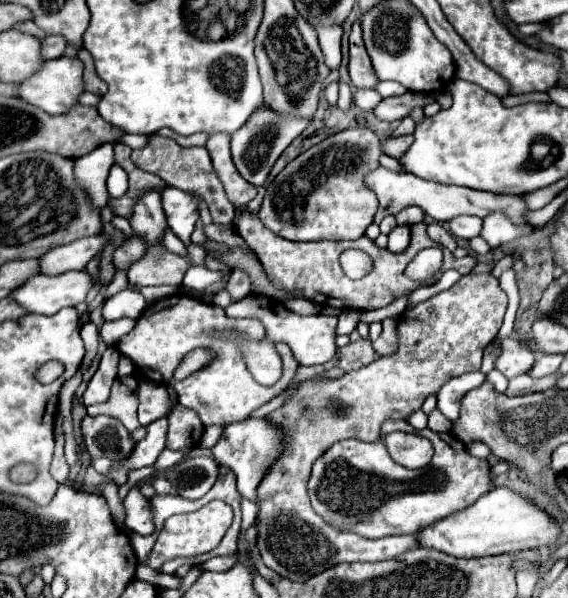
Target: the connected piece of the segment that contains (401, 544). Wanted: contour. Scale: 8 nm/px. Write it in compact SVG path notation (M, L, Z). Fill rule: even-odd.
M491 273L463 275L451 289L441 291L441 293L433 295L431 299L427 299L427 301L407 309L403 315L399 315L399 349L395 355L379 357L371 365L361 367L357 371L349 371L349 373L345 373L345 377L341 377L337 381L317 381L317 379L305 381L299 387L299 391L283 403L283 407L279 407L277 411L273 411L269 415L269 417L273 417L273 421L285 421L285 425L289 425L289 433L293 433L293 453L289 453L289 457L281 457L281 461L277 461L277 465L273 465L273 469L269 471L269 477L265 477L265 481L261 483L261 489L257 493L259 495L257 505L261 509L259 519L257 519L257 529L259 529L257 549L261 553L263 563L269 569L277 571L279 575L283 575L291 581L307 581L309 577L313 577L337 563L343 563L343 561L383 561L383 559L399 557L401 553L419 547L417 535L365 539L357 533L339 531L339 529L327 525L311 509L311 503L309 503L307 481L309 481L311 465L335 441L357 437L367 443L383 439L391 459L403 467L409 467L409 469L425 467L431 461L433 445L425 437L407 435L407 433L389 433L383 437L381 423L387 417L407 419L407 415L411 411L421 409L421 405L429 393L437 395L437 391L449 379L459 377L469 371L479 371L483 351L495 339L495 335L503 323L505 309L507 309L507 293L499 287L499 281Z

